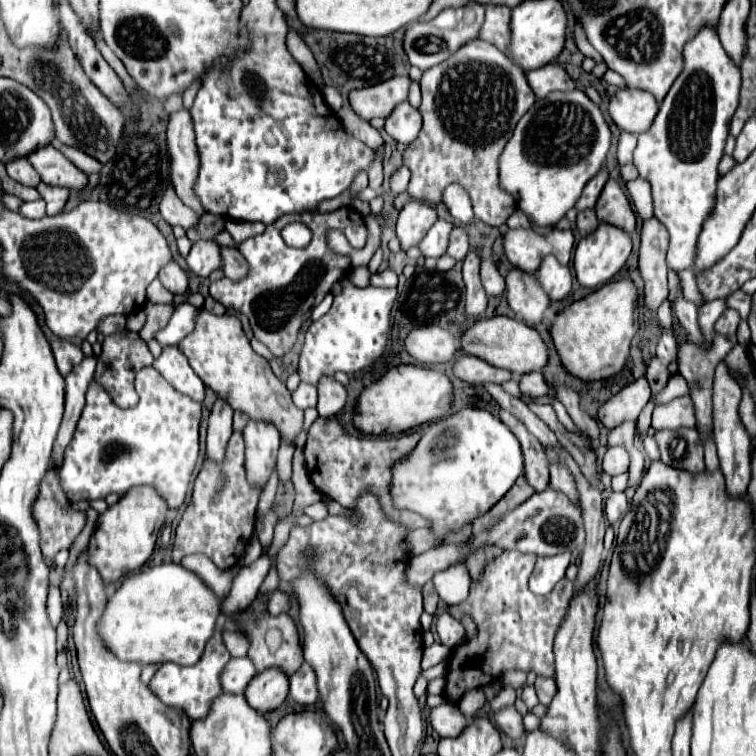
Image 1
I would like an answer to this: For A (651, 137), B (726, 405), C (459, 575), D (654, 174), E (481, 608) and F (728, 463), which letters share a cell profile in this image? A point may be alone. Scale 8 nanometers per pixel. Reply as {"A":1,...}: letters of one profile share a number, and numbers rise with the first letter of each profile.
{"A":1,"B":2,"C":3,"D":1,"E":4,"F":2}

